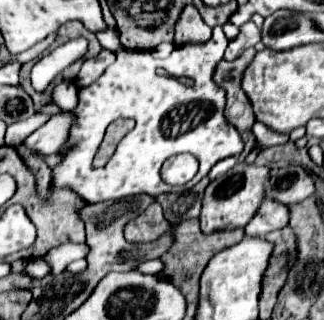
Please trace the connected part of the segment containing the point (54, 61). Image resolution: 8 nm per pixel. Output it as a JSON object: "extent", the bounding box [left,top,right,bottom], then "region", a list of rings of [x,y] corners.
{"extent":[32,38,88,91],"region":[[[85,38],[71,40],[54,51],[50,51],[46,57],[38,59],[38,63],[32,69],[32,87],[36,91],[44,91],[58,73],[62,73],[66,67],[74,63],[88,51],[88,41]]]}

